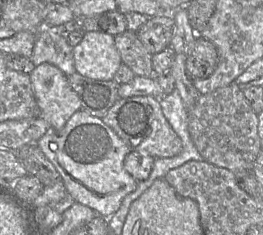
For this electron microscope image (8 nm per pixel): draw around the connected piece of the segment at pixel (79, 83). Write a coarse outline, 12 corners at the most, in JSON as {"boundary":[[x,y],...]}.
{"boundary":[[67,76],[82,109],[103,118],[118,100],[119,84]]}

